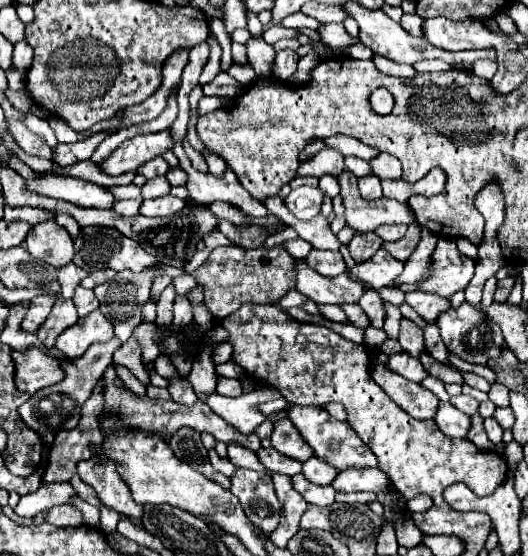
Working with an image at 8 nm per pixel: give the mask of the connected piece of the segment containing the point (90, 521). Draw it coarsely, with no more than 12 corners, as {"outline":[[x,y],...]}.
{"outline":[[72,499],[72,507],[82,513],[86,525],[100,525],[96,507],[82,499]]}

